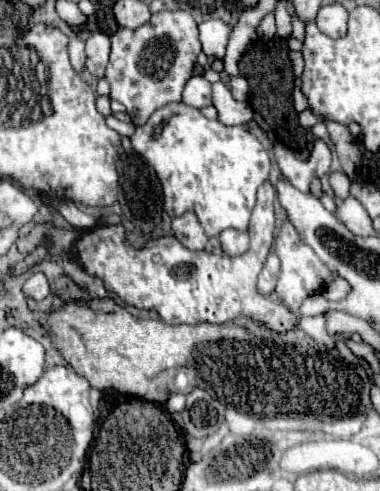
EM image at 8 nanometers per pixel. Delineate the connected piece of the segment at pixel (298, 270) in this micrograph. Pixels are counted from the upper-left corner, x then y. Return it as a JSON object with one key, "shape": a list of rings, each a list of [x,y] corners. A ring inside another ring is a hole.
{"shape":[[[289,224],[289,230],[281,230],[279,232],[279,244],[275,248],[279,260],[281,260],[281,276],[277,282],[275,292],[279,294],[279,298],[283,300],[285,306],[289,306],[291,310],[299,310],[299,306],[303,304],[303,300],[307,296],[311,296],[313,292],[319,292],[321,288],[325,288],[331,280],[335,280],[335,274],[327,272],[327,268],[321,264],[321,260],[311,252],[311,248],[307,248],[295,228]]]}

